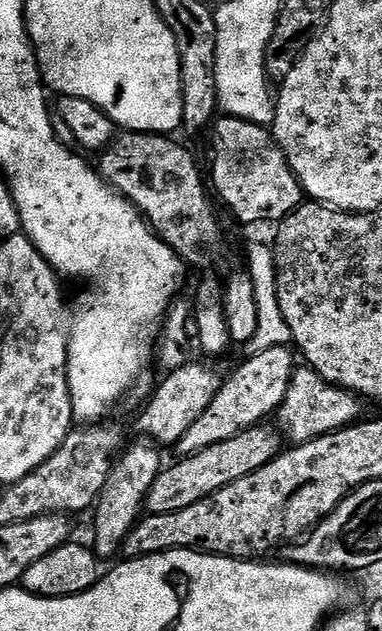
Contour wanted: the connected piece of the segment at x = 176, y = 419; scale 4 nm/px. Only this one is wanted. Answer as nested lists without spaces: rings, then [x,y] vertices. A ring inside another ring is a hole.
[[[186,364],[178,370],[172,370],[165,374],[166,378],[158,385],[158,390],[154,393],[154,398],[146,405],[146,410],[138,417],[138,429],[143,433],[143,438],[153,439],[159,446],[177,446],[180,439],[208,411],[214,396],[218,394],[220,376],[214,369],[209,369],[206,365]]]

